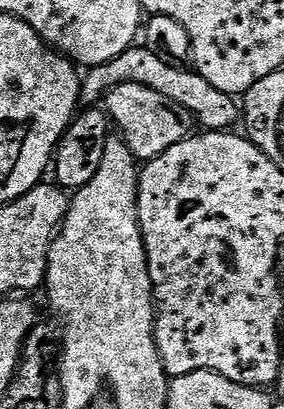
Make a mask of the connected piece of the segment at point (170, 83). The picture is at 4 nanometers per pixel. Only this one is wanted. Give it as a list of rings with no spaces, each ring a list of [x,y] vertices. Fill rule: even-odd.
[[[131,47],[125,49],[116,59],[112,59],[103,65],[93,66],[90,73],[81,78],[82,96],[81,100],[101,102],[106,94],[116,85],[124,83],[136,83],[145,89],[156,91],[164,95],[173,105],[178,105],[182,109],[190,112],[191,118],[195,122],[202,124],[201,128],[206,131],[230,131],[235,128],[234,124],[240,121],[240,105],[238,105],[233,96],[224,91],[212,87],[208,79],[204,79],[200,74],[195,73],[193,68],[171,67],[169,63],[163,63],[162,60],[152,55],[144,47]]]

